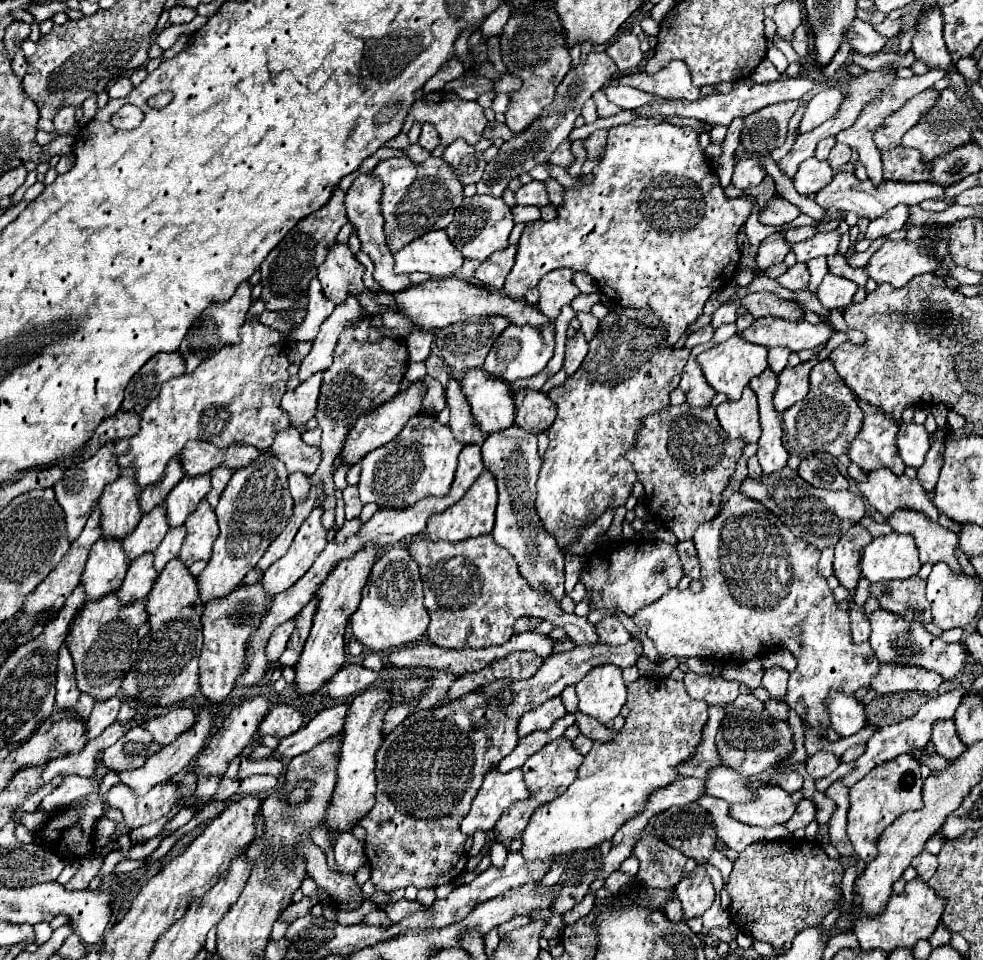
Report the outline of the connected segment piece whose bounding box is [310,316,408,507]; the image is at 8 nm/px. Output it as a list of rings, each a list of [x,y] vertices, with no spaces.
[[[365,316],[357,326],[344,329],[334,349],[334,361],[324,371],[318,407],[314,415],[318,419],[318,427],[322,429],[322,445],[320,445],[322,461],[318,471],[310,477],[312,487],[322,483],[322,493],[316,499],[316,507],[324,507],[326,497],[334,497],[334,483],[332,483],[334,459],[356,419],[364,413],[370,413],[378,405],[390,401],[398,393],[400,381],[406,373],[406,363],[408,363],[406,345],[400,339],[382,335],[377,328],[370,327],[369,323],[370,317]]]

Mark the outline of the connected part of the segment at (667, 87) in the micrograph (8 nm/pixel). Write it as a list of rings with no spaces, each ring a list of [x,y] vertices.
[[[672,61],[668,67],[664,67],[654,75],[632,73],[632,75],[618,77],[616,81],[610,81],[610,83],[630,85],[664,99],[688,99],[688,101],[700,99],[700,89],[692,85],[690,71],[682,61]]]

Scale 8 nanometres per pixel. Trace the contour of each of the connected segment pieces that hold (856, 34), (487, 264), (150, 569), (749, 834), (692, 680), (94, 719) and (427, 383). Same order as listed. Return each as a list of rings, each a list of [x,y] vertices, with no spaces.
[[[860,19],[852,21],[852,29],[848,29],[848,33],[844,35],[844,43],[848,43],[852,51],[860,55],[876,55],[878,51],[882,51],[886,41],[888,39],[878,35],[870,23]]]
[[[510,245],[504,251],[496,251],[492,253],[492,257],[488,257],[478,269],[476,269],[476,279],[492,291],[500,291],[504,287],[506,275],[510,273],[512,265],[514,265],[514,257],[516,257],[516,245]]]
[[[144,553],[142,557],[138,557],[136,561],[130,563],[130,569],[124,577],[124,583],[116,591],[120,603],[128,605],[128,603],[134,603],[134,601],[144,601],[148,597],[156,577],[158,577],[152,561],[154,561],[154,555]]]
[[[704,795],[696,803],[712,815],[718,837],[722,841],[726,841],[726,845],[730,849],[738,851],[738,853],[748,843],[754,843],[758,839],[772,839],[774,841],[774,839],[784,839],[784,837],[792,835],[784,825],[776,825],[776,827],[770,827],[770,829],[760,829],[760,827],[748,827],[748,825],[732,819],[730,813],[728,813],[728,803],[724,803],[722,799],[714,799],[710,795]]]
[[[688,675],[684,677],[686,691],[692,699],[702,699],[708,705],[720,705],[724,707],[726,703],[734,701],[736,695],[740,695],[736,681],[726,681],[722,677],[714,679],[708,675]]]
[[[112,697],[108,701],[98,701],[90,713],[90,717],[86,719],[86,737],[94,739],[98,737],[106,727],[110,727],[120,711],[120,699]]]
[[[426,375],[422,379],[424,387],[426,387],[426,395],[422,399],[422,409],[428,415],[438,415],[444,407],[446,407],[446,399],[444,399],[444,387],[440,385],[440,381],[432,379],[430,375]]]

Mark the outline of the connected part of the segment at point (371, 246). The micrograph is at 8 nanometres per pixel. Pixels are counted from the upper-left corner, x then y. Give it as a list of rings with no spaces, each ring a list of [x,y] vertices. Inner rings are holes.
[[[372,173],[368,175],[360,175],[354,185],[350,187],[350,191],[346,193],[346,213],[348,213],[348,219],[350,223],[354,223],[356,227],[356,233],[362,241],[362,251],[372,259],[374,263],[374,281],[386,291],[386,293],[398,293],[398,291],[404,291],[404,289],[410,289],[414,283],[406,277],[406,275],[396,275],[394,273],[394,257],[392,253],[388,251],[388,245],[386,245],[386,239],[384,239],[384,231],[382,231],[382,215],[380,215],[380,195],[382,195],[382,185],[380,181],[376,181],[376,177]]]

